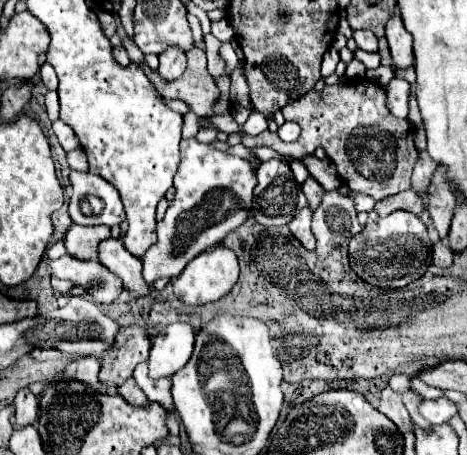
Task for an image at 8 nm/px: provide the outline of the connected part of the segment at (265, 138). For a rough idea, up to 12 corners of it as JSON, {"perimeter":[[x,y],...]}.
{"perimeter":[[367,79],[283,107],[303,129],[241,135],[303,157],[323,147],[349,189],[381,201],[411,187],[411,125]]}

